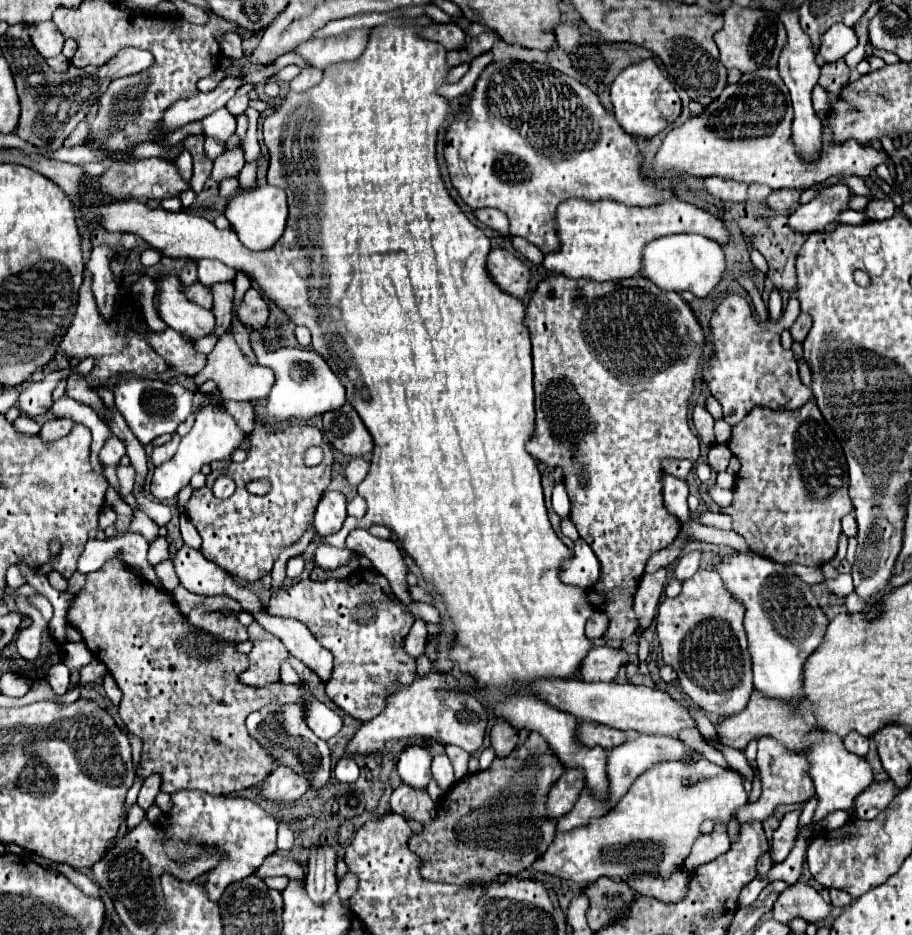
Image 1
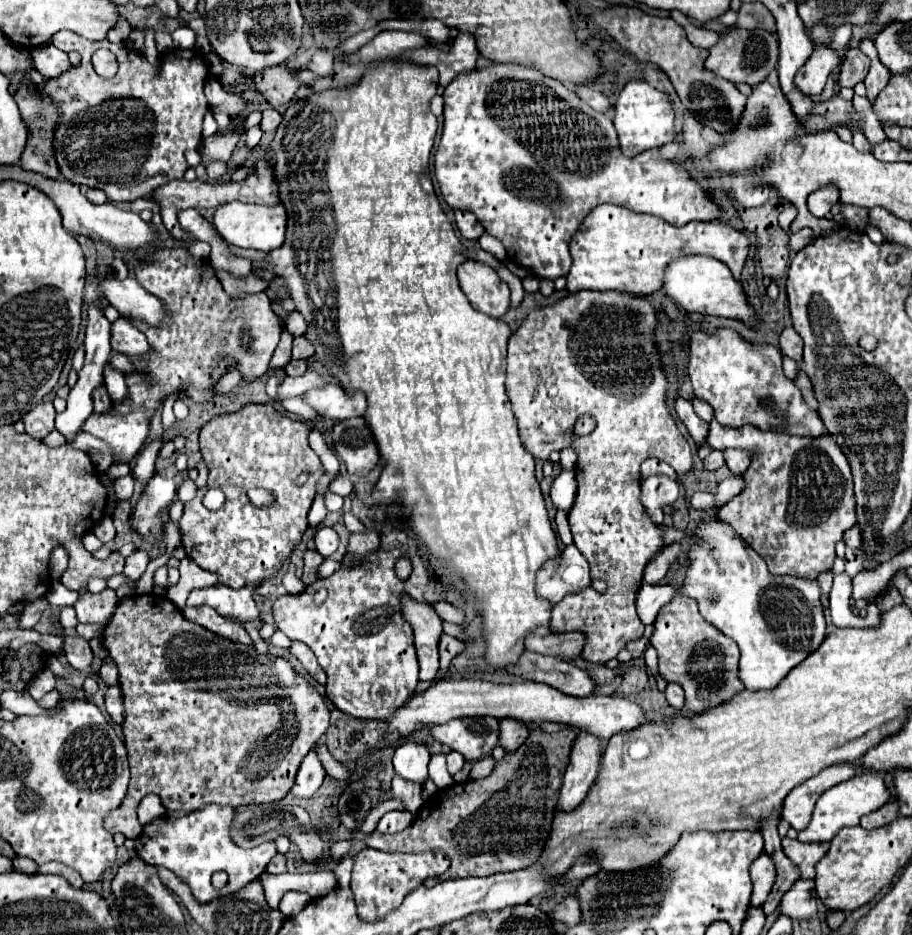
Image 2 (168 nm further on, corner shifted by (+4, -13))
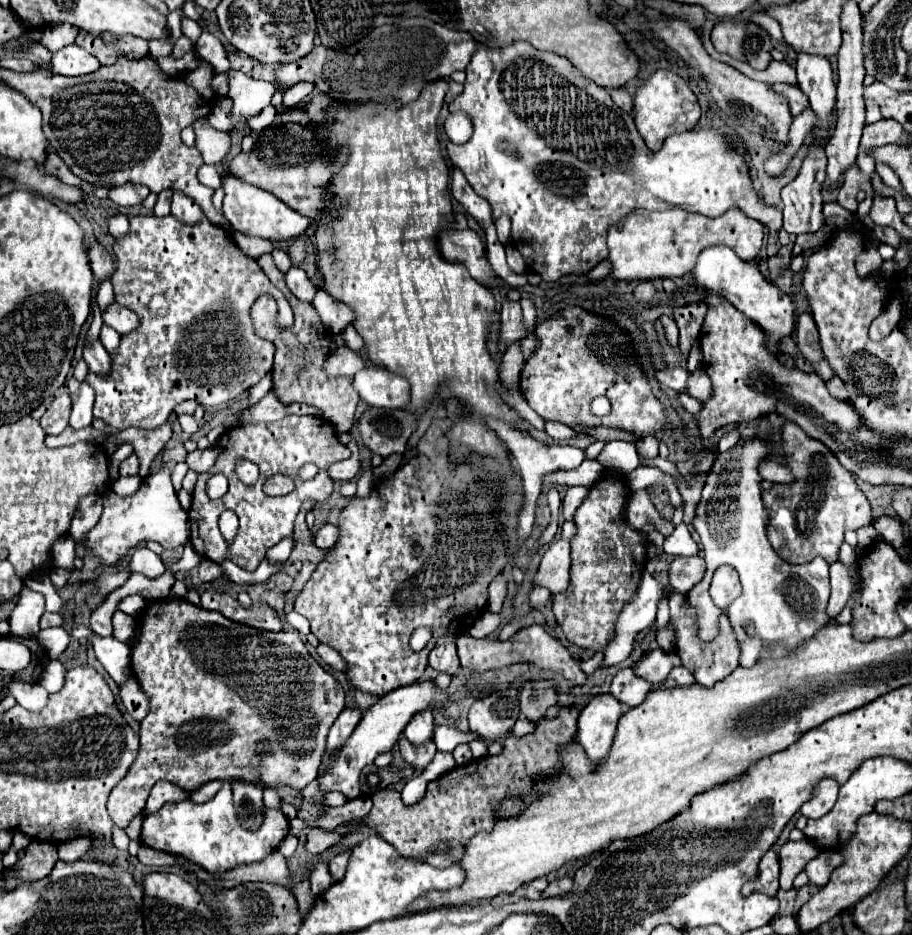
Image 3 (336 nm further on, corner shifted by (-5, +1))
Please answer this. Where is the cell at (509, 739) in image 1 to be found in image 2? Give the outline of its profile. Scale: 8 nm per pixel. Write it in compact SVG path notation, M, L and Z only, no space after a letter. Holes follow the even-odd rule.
M504 718L500 722L500 746L504 746L506 752L518 750L526 742L528 734L530 734L528 726L524 722L520 722L520 720Z

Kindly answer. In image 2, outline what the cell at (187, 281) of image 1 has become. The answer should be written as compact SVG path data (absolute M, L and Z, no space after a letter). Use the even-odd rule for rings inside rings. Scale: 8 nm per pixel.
M196 241L188 248L189 254L196 260L196 262L203 262L209 259L211 246L207 242Z

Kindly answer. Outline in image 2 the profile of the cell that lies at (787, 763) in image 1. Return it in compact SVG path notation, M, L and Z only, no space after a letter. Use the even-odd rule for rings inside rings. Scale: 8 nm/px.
M836 764L820 774L812 776L808 782L802 782L784 798L784 808L782 808L782 818L796 830L804 830L810 824L816 800L830 790L832 786L850 780L856 774L856 766L852 764Z

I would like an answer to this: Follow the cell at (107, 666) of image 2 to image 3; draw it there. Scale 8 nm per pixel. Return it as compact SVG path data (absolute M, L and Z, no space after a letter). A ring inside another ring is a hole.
M117 610L113 614L113 636L121 642L127 642L133 636L135 630L135 620L131 616L127 616L125 612Z

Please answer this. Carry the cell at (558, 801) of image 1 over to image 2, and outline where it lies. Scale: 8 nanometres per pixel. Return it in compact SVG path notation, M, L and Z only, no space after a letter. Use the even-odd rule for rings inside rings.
M580 730L572 746L568 770L564 774L564 784L558 800L560 810L570 812L586 798L586 792L590 790L590 786L598 776L600 756L602 756L602 740L596 738L594 734L588 734L586 730Z

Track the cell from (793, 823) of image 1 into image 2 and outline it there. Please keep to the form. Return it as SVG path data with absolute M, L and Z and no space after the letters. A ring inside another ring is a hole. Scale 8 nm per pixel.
M762 854L760 858L756 858L754 864L750 866L750 876L752 876L752 882L754 882L752 906L758 908L768 900L768 894L774 886L776 868L772 866L772 858L768 854Z

